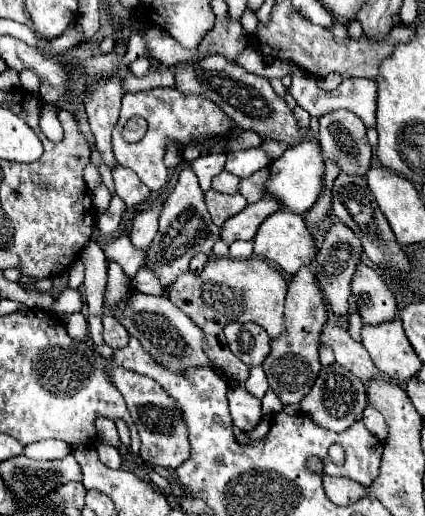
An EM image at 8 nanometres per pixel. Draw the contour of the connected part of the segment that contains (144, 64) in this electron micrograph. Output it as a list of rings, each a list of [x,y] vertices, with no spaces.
[[[141,57],[141,59],[133,61],[129,69],[131,69],[131,73],[133,73],[135,77],[145,77],[145,75],[149,73],[149,67],[151,67],[151,61],[149,61],[149,59],[143,59],[143,57]]]

